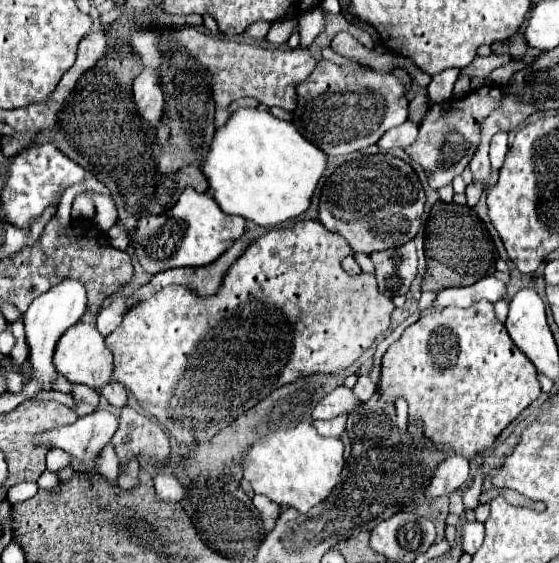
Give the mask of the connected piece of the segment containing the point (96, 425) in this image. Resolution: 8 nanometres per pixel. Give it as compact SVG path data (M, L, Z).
M94 410L92 414L78 418L74 424L48 430L46 434L38 434L36 442L38 444L50 444L52 448L62 448L72 458L76 458L80 464L84 464L84 470L80 470L80 474L86 474L88 478L94 478L98 474L96 460L98 460L100 452L108 446L108 442L114 436L116 430L118 430L118 418L112 412L108 412L108 410Z

